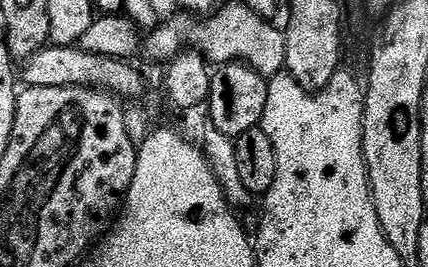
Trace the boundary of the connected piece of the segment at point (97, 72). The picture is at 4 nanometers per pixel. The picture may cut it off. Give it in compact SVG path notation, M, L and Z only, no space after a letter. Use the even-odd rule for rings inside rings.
M47 45L31 59L25 60L23 67L26 68L23 71L21 68L20 79L21 82L23 79L26 87L36 87L40 91L57 87L89 87L113 93L126 101L134 101L144 90L144 82L139 68L129 67L130 65L121 59L109 59L107 55L93 55L73 47Z

